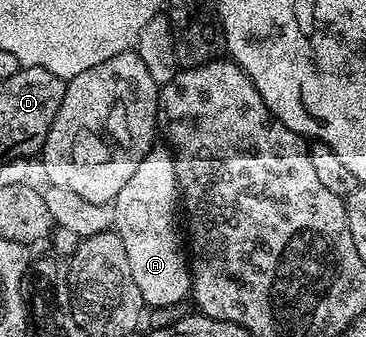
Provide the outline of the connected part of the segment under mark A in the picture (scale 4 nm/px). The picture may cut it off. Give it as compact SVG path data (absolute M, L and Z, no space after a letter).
M159 144L148 152L141 164L137 164L132 178L125 183L125 188L121 188L121 192L117 192L113 203L116 210L113 229L121 236L121 244L125 244L125 256L129 256L129 269L133 272L133 281L137 283L137 288L148 307L175 306L186 298L188 301L191 294L189 258L179 251L179 226L175 223L175 206L177 210L179 201L175 155L166 145Z

